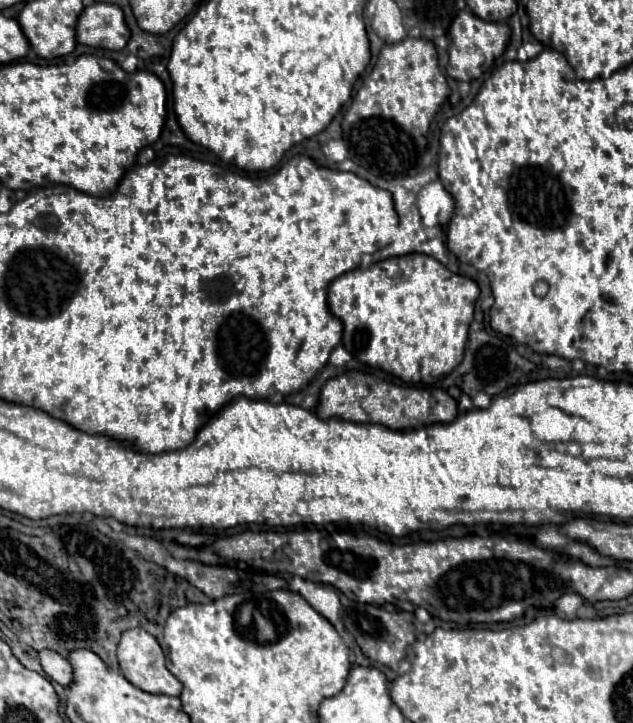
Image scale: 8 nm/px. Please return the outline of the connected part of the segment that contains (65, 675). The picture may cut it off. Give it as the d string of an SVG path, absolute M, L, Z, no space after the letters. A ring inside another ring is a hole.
M42 650L38 654L40 654L40 662L42 662L44 672L52 680L56 680L62 686L70 686L74 682L72 666L70 666L70 662L64 656L60 656L58 652L52 652L52 650Z

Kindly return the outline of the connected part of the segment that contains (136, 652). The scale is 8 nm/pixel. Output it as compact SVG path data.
M142 628L126 630L122 634L122 640L118 644L118 664L120 664L124 678L144 692L168 694L168 696L180 696L180 692L182 692L182 684L164 666L164 652L162 652L158 640Z

